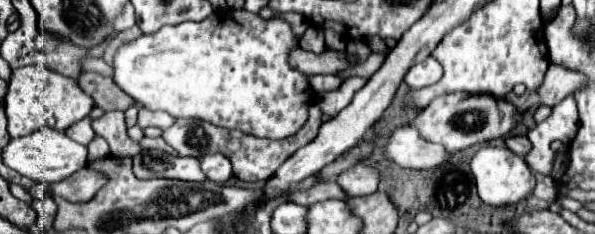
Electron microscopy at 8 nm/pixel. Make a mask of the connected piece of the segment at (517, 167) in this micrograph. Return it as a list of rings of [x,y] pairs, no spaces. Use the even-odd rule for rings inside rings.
[[[496,146],[482,148],[472,158],[470,168],[472,168],[472,174],[476,178],[480,198],[490,206],[518,204],[518,202],[526,200],[534,192],[534,186],[536,186],[536,178],[532,174],[532,170],[528,168],[526,160],[522,156],[516,156],[508,148],[496,148]]]

